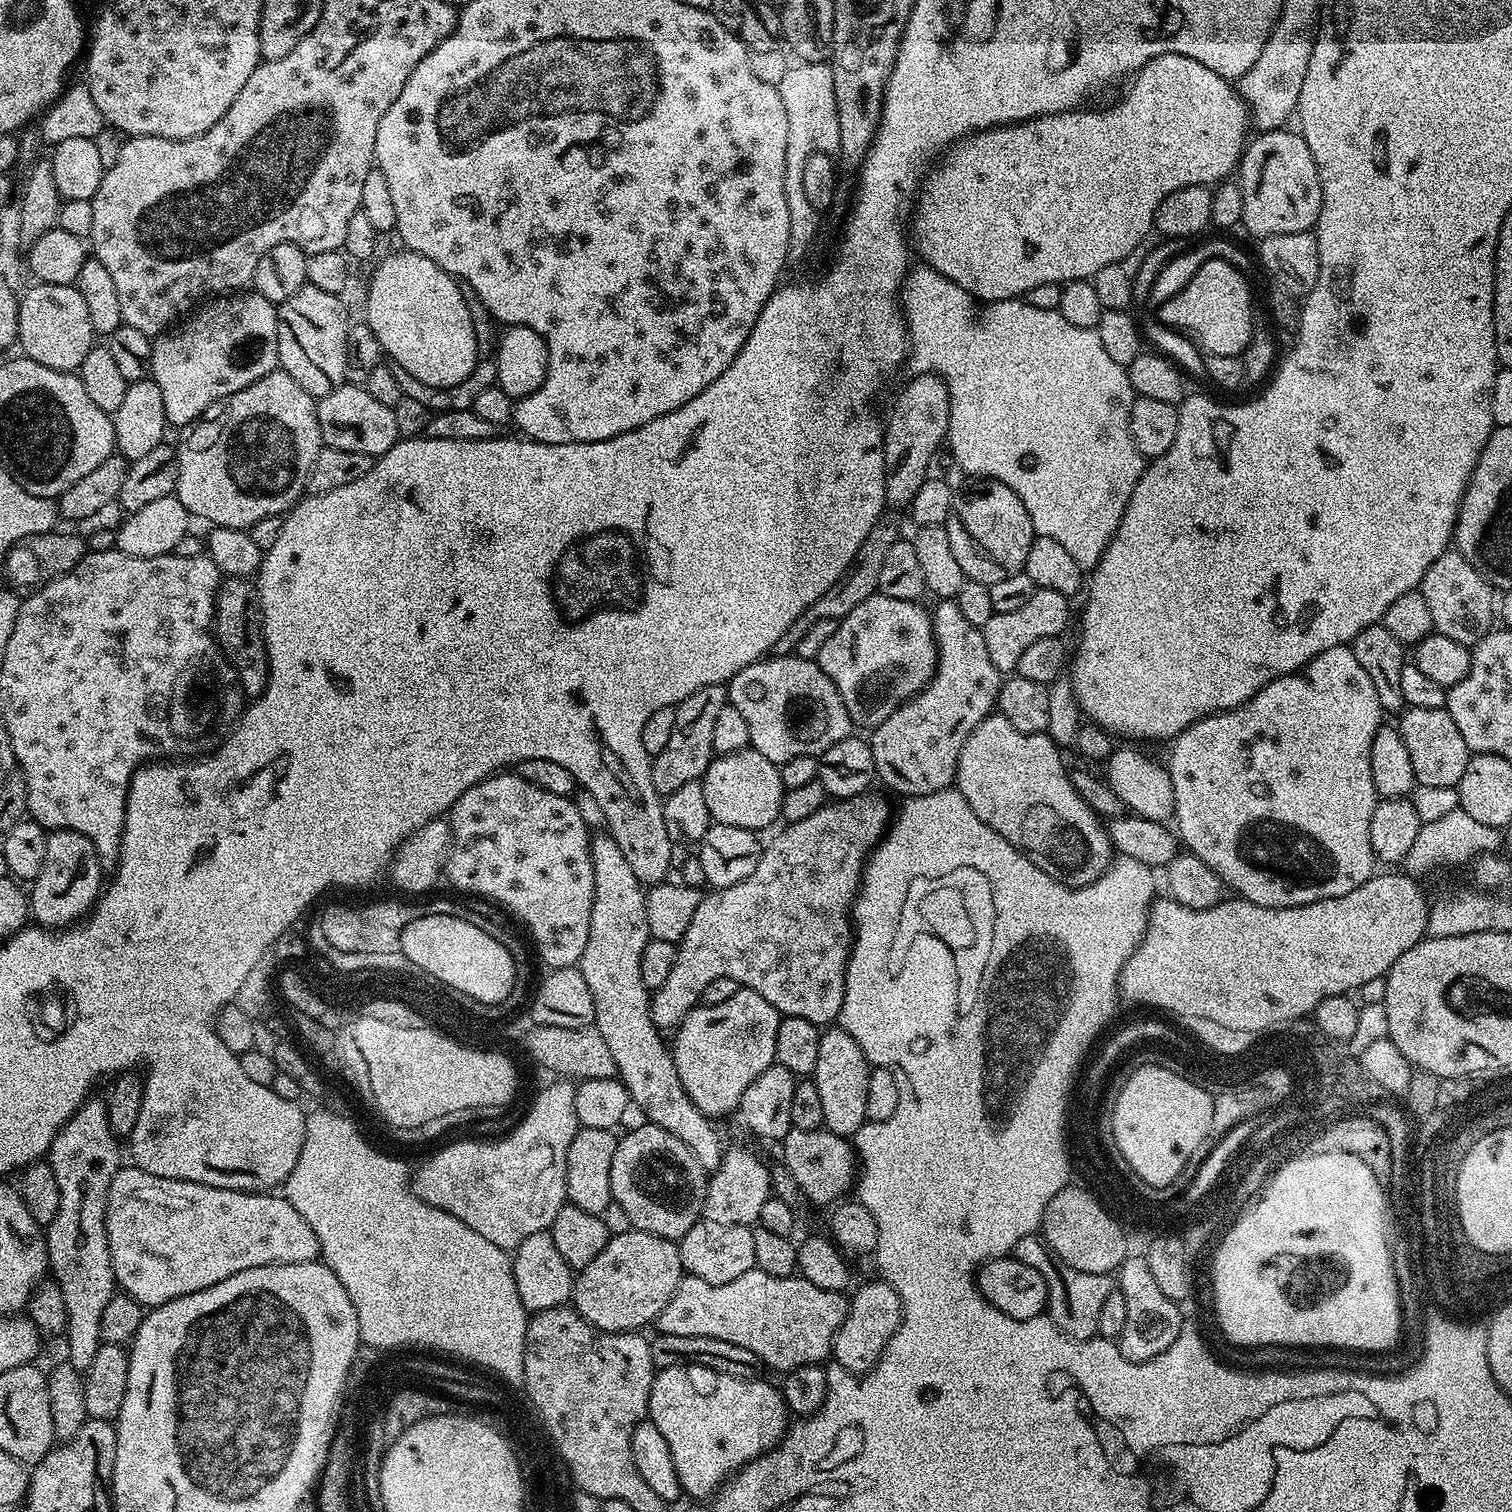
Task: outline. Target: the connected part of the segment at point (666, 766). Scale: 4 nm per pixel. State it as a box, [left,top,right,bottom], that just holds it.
[651,685,728,798]

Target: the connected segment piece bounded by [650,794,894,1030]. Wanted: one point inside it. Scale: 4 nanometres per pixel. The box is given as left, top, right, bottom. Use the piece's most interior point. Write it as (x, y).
(786, 932)

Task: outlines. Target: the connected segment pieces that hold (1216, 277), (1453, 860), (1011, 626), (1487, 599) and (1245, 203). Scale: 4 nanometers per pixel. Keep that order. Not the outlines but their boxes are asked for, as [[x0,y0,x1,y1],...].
[[1158,260,1254,356],[1403,806,1500,878],[982,588,1069,674],[1418,550,1494,646],[1238,128,1322,238]]

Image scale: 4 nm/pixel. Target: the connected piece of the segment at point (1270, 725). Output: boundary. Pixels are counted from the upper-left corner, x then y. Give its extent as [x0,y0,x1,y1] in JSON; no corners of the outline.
[1166,644,1382,908]

